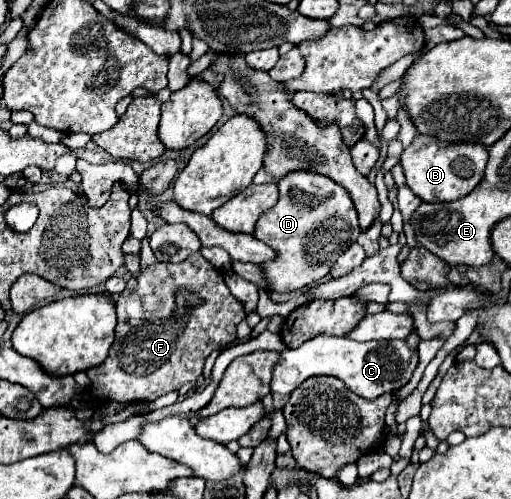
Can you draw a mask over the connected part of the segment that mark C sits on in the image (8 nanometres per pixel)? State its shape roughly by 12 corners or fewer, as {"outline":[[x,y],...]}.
{"outline":[[317,335],[285,347],[271,391],[333,375],[363,399],[401,389],[419,357],[405,341]]}

